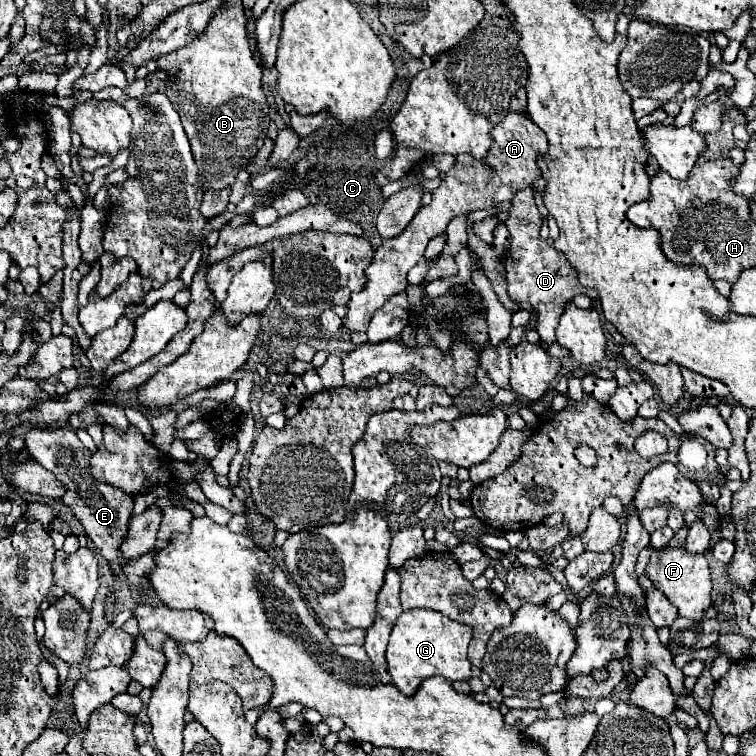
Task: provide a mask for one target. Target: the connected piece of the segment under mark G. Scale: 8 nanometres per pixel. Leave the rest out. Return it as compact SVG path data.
M432 609L404 611L392 629L388 651L386 651L392 683L404 695L410 697L418 691L424 679L434 675L442 675L450 681L468 681L470 661L466 657L466 651L468 651L470 639L472 639L472 627L452 621L442 613L436 613Z

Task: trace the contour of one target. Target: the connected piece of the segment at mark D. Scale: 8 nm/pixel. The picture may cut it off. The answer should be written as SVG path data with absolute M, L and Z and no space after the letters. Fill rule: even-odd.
M526 187L524 191L518 191L518 195L512 199L512 207L504 223L512 237L510 251L506 255L506 285L508 285L508 295L516 303L528 301L538 311L536 331L544 343L554 343L556 323L560 319L562 305L566 305L574 295L580 293L588 295L588 289L580 285L576 269L570 267L568 259L540 237L542 215L536 207L534 193L536 193L534 187Z

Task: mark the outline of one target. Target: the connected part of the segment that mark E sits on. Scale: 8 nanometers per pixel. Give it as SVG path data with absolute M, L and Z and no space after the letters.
M64 425L64 427L32 427L26 435L24 435L24 443L26 443L26 451L30 453L30 457L40 463L44 469L52 471L56 475L56 479L60 479L66 487L66 493L62 495L64 505L68 505L74 513L74 517L82 523L86 535L92 539L92 543L100 549L102 557L108 561L118 561L124 567L124 573L128 575L128 581L138 589L138 593L146 595L146 593L154 593L152 587L148 585L146 579L146 571L152 569L154 565L154 557L150 553L142 555L140 559L134 561L124 561L124 557L120 555L120 545L122 545L122 537L128 529L128 519L130 519L130 511L132 511L132 497L124 495L122 491L98 483L88 469L88 459L84 455L90 455L90 451L82 445L82 441L76 437L74 429Z

